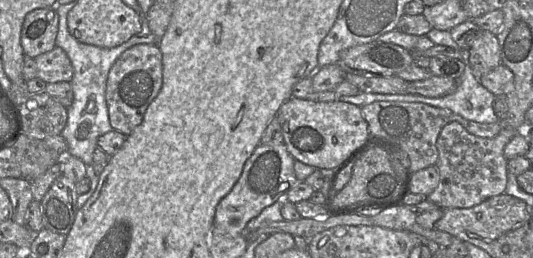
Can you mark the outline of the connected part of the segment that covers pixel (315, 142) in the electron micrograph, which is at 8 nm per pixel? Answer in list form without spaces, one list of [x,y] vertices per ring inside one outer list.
[[[291,97],[281,105],[276,118],[288,152],[295,160],[319,170],[335,171],[372,140],[361,107],[340,100],[316,102]]]

